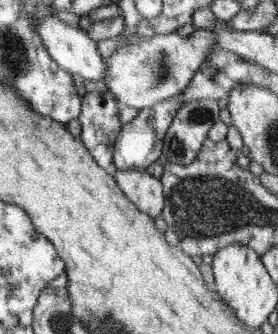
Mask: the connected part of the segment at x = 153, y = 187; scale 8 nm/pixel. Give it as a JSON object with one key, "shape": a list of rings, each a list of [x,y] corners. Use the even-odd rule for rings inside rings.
{"shape":[[[112,170],[117,185],[136,206],[148,215],[158,217],[165,209],[164,185],[147,170],[132,171]]]}

